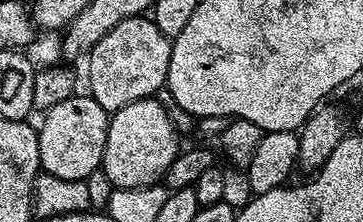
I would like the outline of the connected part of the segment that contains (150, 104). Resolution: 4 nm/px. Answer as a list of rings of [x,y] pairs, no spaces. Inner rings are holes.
[[[155,97],[126,104],[108,119],[102,174],[118,189],[155,186],[167,175],[170,164],[174,164],[177,154],[180,153],[182,143],[179,140],[181,141],[173,115]]]

